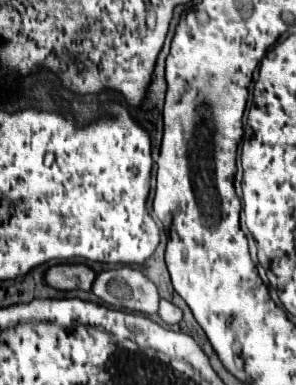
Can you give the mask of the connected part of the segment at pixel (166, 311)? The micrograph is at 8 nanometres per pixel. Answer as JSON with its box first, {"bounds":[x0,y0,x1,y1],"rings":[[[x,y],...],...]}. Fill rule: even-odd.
{"bounds":[157,300,183,324],"rings":[[[167,300],[159,302],[159,312],[157,314],[165,324],[177,324],[181,320],[181,316],[183,316],[183,312],[175,304],[171,304]]]}

